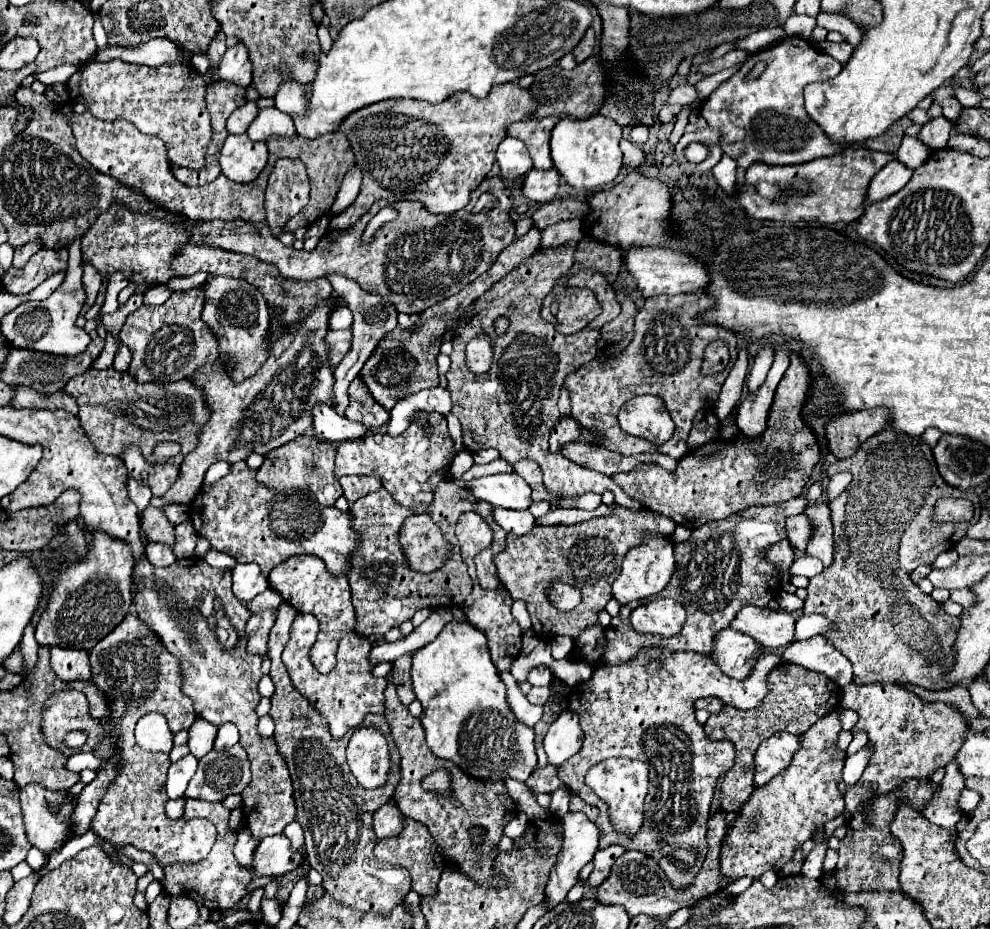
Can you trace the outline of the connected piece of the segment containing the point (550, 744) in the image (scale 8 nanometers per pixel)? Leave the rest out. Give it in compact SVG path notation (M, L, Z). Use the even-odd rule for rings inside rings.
M566 710L558 716L556 722L550 724L548 734L544 738L544 750L548 754L550 764L560 766L568 758L572 758L582 746L582 728L576 712Z

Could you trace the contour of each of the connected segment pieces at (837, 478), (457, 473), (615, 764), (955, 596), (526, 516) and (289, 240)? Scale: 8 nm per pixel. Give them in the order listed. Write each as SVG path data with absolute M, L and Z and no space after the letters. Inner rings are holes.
M846 472L834 474L826 486L826 504L830 504L834 498L838 498L838 494L842 494L842 490L850 484L850 480L852 480L852 476Z
M460 452L460 454L454 458L452 466L450 466L450 476L452 476L452 478L460 478L472 464L474 464L474 462L472 462L472 454L470 454L470 452Z
M608 758L586 774L586 784L598 794L600 800L608 804L611 823L615 830L628 834L636 834L642 826L642 812L644 812L644 796L648 792L648 766L640 760L628 758Z
M962 588L962 590L952 590L950 600L954 600L954 602L962 604L964 608L968 608L968 606L972 606L972 600L974 598L972 598L972 592L968 588Z
M494 508L494 518L496 522L508 532L508 534L528 534L528 530L534 528L534 516L530 510L504 510L504 508Z
M290 158L278 160L268 180L264 208L272 234L286 246L292 246L296 238L292 232L282 232L282 226L308 204L308 192L310 184L304 164Z

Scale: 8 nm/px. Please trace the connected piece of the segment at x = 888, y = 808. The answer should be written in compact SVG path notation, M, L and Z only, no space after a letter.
M908 782L908 786L888 794L878 796L872 800L872 814L866 818L864 814L856 814L848 822L848 834L844 840L840 840L838 866L836 866L836 880L838 888L844 892L860 892L874 890L900 890L898 872L900 872L900 860L902 860L902 846L896 836L890 832L892 818L896 818L896 810L900 804L912 806L916 810L924 810L926 804L932 800L932 796L940 790L934 782Z

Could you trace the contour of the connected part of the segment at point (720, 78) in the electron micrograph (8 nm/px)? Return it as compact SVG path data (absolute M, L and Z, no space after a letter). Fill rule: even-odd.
M734 66L734 68L730 68L730 70L722 70L722 72L714 74L714 76L704 76L700 82L694 84L698 96L700 96L702 100L706 100L706 98L712 94L712 90L714 90L716 86L720 86L724 80L728 80L738 68L740 68L740 66Z

